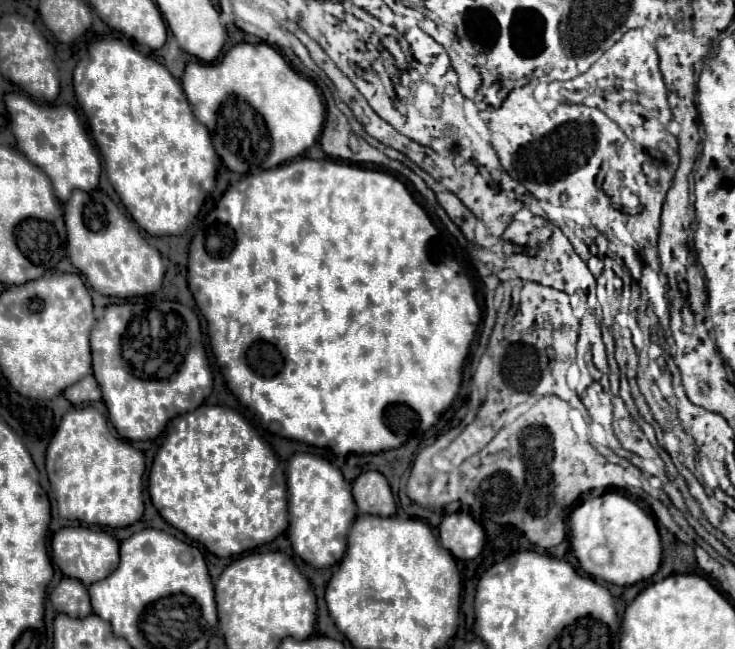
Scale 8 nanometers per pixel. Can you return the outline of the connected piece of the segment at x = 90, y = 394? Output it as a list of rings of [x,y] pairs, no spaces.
[[[87,375],[87,377],[83,377],[81,381],[77,381],[77,383],[73,383],[71,387],[67,387],[63,395],[65,395],[73,405],[101,401],[101,389],[99,389],[99,383],[95,381],[93,375]]]

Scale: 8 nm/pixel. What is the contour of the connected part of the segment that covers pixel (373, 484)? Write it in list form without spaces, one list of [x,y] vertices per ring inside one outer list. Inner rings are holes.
[[[365,471],[353,481],[353,499],[359,513],[391,517],[395,513],[395,499],[387,479],[379,471]]]

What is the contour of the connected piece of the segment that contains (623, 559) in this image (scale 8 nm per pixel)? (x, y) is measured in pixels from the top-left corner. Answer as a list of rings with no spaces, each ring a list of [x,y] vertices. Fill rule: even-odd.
[[[609,491],[577,505],[569,517],[569,541],[583,573],[613,585],[649,579],[661,563],[661,539],[655,521],[629,497]]]

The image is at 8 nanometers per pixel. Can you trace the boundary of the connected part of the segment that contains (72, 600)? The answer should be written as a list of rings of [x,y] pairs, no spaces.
[[[63,577],[61,583],[51,591],[49,601],[59,613],[65,613],[69,617],[83,619],[83,617],[87,617],[91,613],[89,593],[83,587],[83,583],[79,583],[77,579]]]

